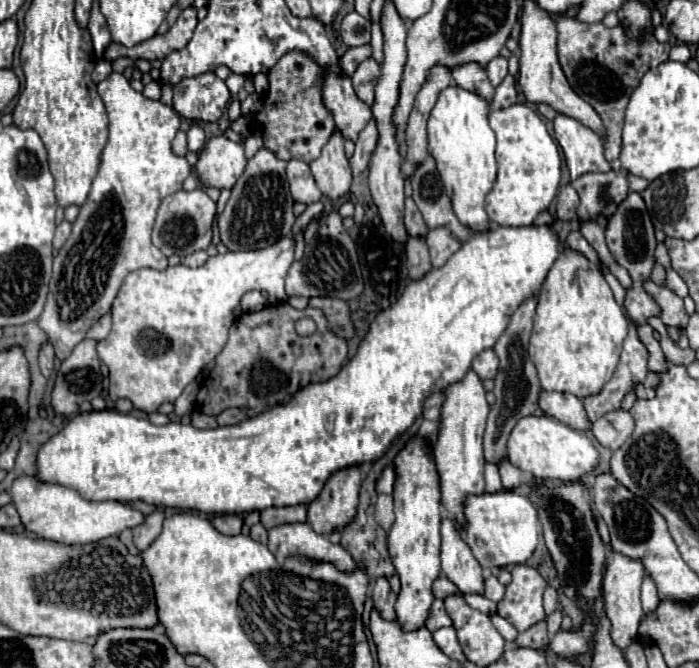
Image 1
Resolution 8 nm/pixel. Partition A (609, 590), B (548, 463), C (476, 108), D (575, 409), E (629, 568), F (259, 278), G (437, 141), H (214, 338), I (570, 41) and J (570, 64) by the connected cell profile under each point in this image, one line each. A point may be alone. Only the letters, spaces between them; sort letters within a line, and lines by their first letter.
A E
B
C G
D
F H
I J

